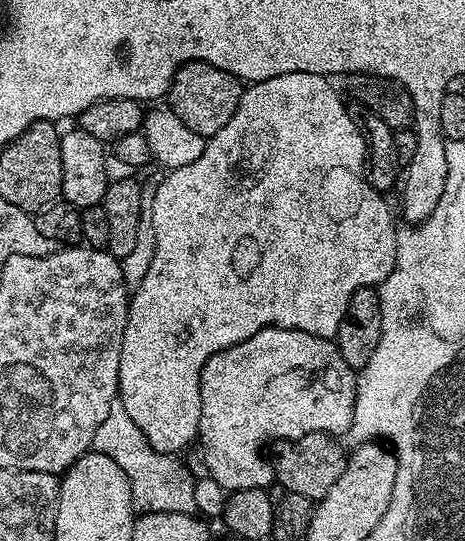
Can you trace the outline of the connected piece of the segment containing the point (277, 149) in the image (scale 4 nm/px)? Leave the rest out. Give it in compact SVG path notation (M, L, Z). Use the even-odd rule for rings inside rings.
M291 72L283 76L275 76L271 80L263 80L262 82L254 82L246 85L241 91L241 99L237 105L235 116L231 116L231 120L227 120L227 124L223 124L223 128L219 128L219 132L215 132L208 138L203 148L203 156L199 156L199 160L195 160L192 164L183 164L183 168L175 168L168 171L157 183L157 191L155 192L155 208L151 208L151 220L153 221L153 239L155 240L155 248L151 256L151 268L147 268L147 276L143 276L141 285L132 291L129 299L129 315L127 316L127 328L123 332L123 352L119 360L119 376L117 377L117 389L119 391L119 400L123 404L123 408L127 412L127 416L131 416L131 420L135 420L135 424L139 424L139 432L143 432L143 436L147 436L147 440L151 444L151 448L155 448L164 454L176 455L177 450L181 450L189 441L194 441L197 438L197 429L199 428L199 412L201 411L201 373L207 364L207 360L213 354L223 352L227 348L231 348L235 344L239 344L243 340L247 340L251 336L255 336L255 332L259 332L264 326L278 326L284 330L302 330L308 334L314 334L320 338L336 339L339 328L345 319L347 308L351 304L351 296L355 296L355 292L361 286L371 286L374 288L380 287L383 280L387 280L387 276L391 276L391 272L395 268L395 256L397 255L397 235L399 226L393 223L393 214L389 211L389 206L384 202L382 191L376 190L367 177L367 151L365 149L365 137L359 132L359 128L355 128L355 124L351 124L351 116L349 115L349 107L337 95L337 90L332 86L330 79L324 74L308 74L307 72Z

